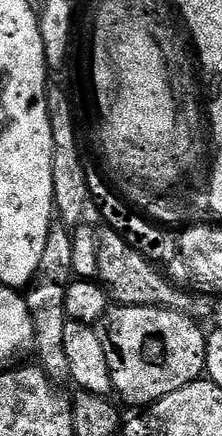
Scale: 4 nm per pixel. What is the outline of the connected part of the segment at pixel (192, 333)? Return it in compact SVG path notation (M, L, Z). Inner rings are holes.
M113 306L95 324L96 339L104 351L104 360L111 376L112 391L120 394L136 409L144 409L158 402L162 397L182 389L185 385L201 378L205 370L205 332L200 332L201 324L183 311L171 311L168 307L125 307Z

